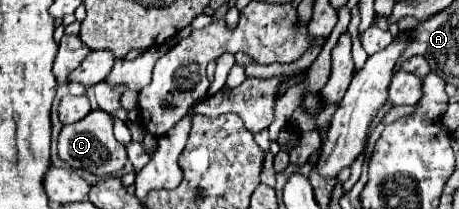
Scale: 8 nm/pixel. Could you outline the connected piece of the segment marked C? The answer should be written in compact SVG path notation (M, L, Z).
M93 109L85 119L73 123L73 125L65 125L59 133L57 139L57 149L59 149L59 157L67 167L73 169L85 169L97 177L105 177L105 175L115 175L119 173L125 163L127 163L127 153L125 147L121 143L117 143L115 135L113 135L113 127L111 127L111 115L101 111L101 109Z

